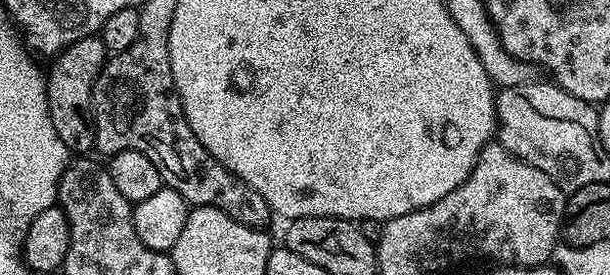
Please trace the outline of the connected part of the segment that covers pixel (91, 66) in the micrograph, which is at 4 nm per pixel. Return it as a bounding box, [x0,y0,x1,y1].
[46,35,108,153]

